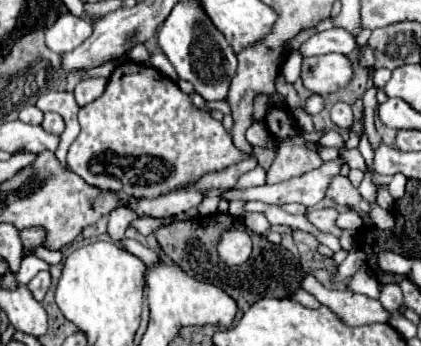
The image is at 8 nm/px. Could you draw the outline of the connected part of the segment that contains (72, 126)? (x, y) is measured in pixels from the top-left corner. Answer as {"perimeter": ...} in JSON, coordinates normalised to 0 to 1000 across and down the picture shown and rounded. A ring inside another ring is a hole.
{"perimeter":[[[109,266],[86,289],[86,306],[100,324],[133,324],[152,341],[152,382],[147,382],[147,410],[133,428],[133,457],[157,474],[157,439],[166,428],[166,416],[181,405],[185,382],[190,382],[190,358],[185,358],[185,318],[190,306],[176,289],[176,272],[166,266]]]}

